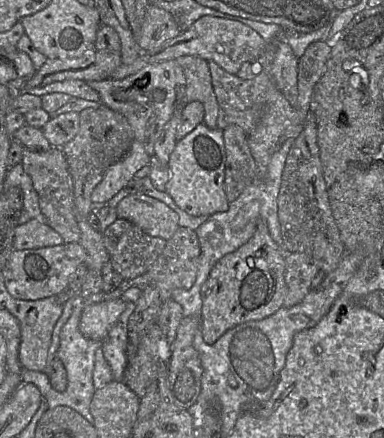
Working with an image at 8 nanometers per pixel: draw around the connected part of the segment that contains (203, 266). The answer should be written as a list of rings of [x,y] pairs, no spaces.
[[[290,137],[280,143],[278,149],[272,156],[265,176],[260,176],[247,186],[240,196],[230,203],[225,212],[218,212],[211,216],[192,216],[176,205],[174,200],[166,191],[157,190],[147,175],[142,178],[144,191],[136,194],[145,194],[156,198],[167,204],[179,216],[179,226],[195,230],[200,243],[200,257],[198,261],[196,281],[190,289],[175,289],[172,291],[172,299],[182,306],[183,317],[200,316],[202,309],[201,287],[207,280],[213,266],[218,260],[228,253],[237,250],[248,242],[254,235],[257,223],[263,219],[273,240],[282,246],[281,227],[278,215],[278,196],[282,182],[282,175],[286,164],[288,153],[295,141]]]

